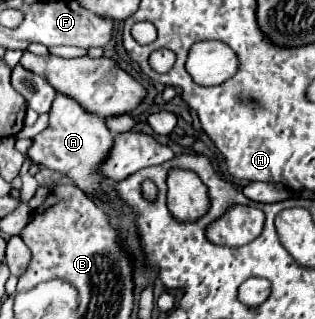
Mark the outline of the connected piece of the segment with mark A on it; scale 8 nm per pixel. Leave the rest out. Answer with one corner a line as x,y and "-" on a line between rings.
57,93
51,107
49,127
31,139
29,157
39,165
69,177
89,197
103,199
107,191
103,189
105,179
101,179
101,165
107,161
113,147
111,131
107,129
105,121
93,117
91,113
85,113
77,101
61,93

